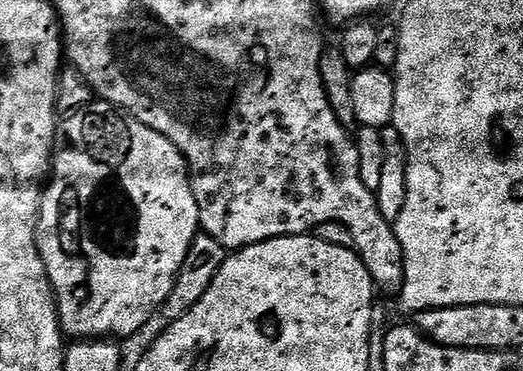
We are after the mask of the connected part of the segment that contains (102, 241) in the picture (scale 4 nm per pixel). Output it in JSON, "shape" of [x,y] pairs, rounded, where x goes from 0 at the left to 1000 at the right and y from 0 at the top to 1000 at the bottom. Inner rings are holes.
{"shape":[[[197,270],[182,272],[149,302],[136,302],[113,332],[103,383],[98,472],[80,520],[80,563],[73,580],[73,671],[88,720],[96,765],[103,774],[103,803],[111,811],[111,868],[128,908],[149,916],[182,911],[226,911],[218,906],[256,906],[293,852],[304,849],[310,819],[329,792],[329,771],[344,739],[344,717],[367,663],[367,642],[379,633],[379,547],[363,499],[363,466],[356,431],[298,350],[275,340],[258,313]]]}

